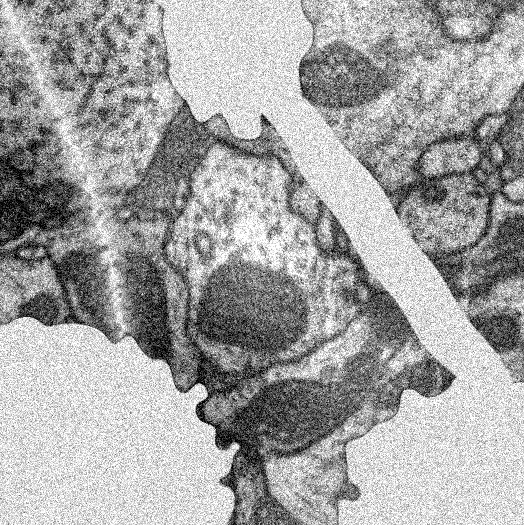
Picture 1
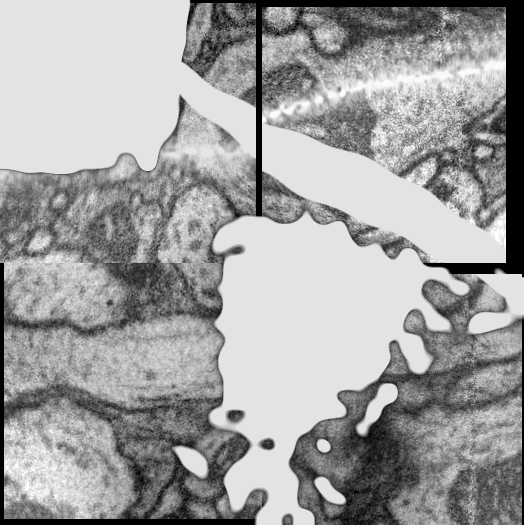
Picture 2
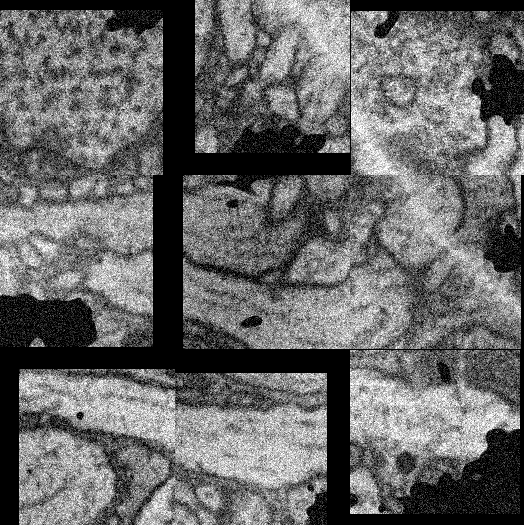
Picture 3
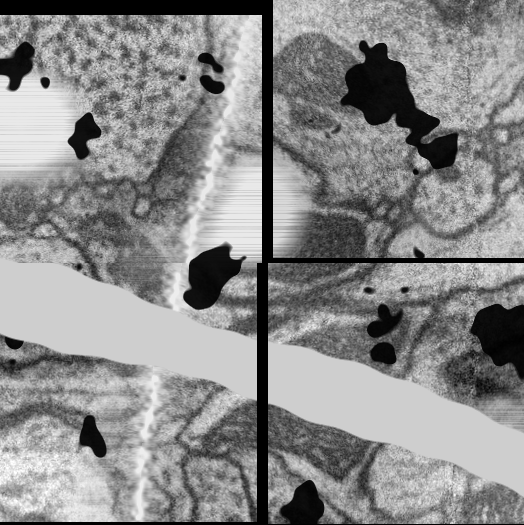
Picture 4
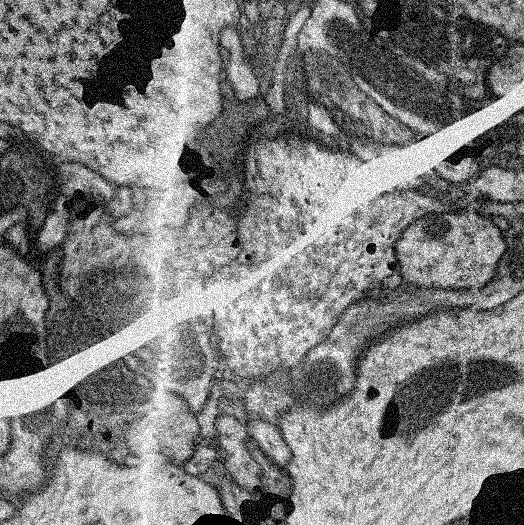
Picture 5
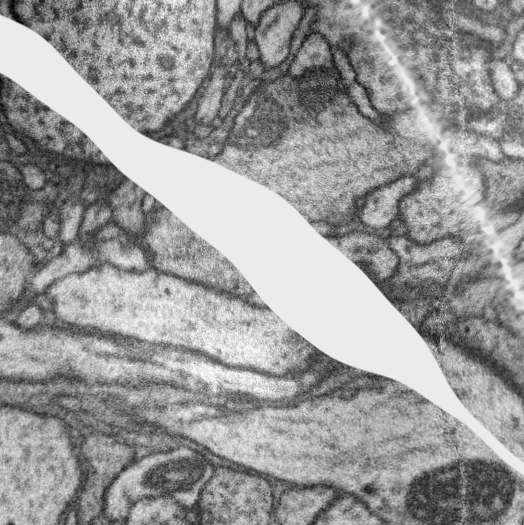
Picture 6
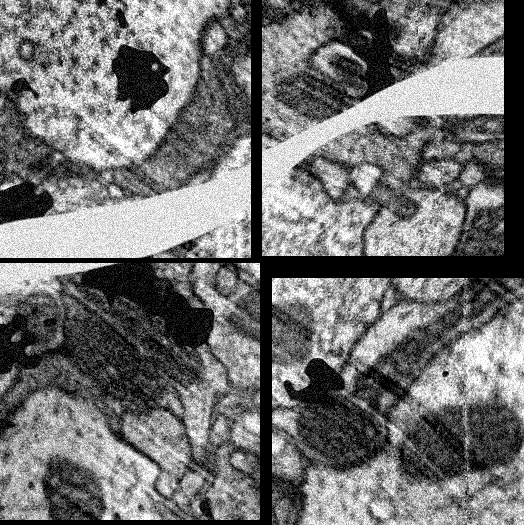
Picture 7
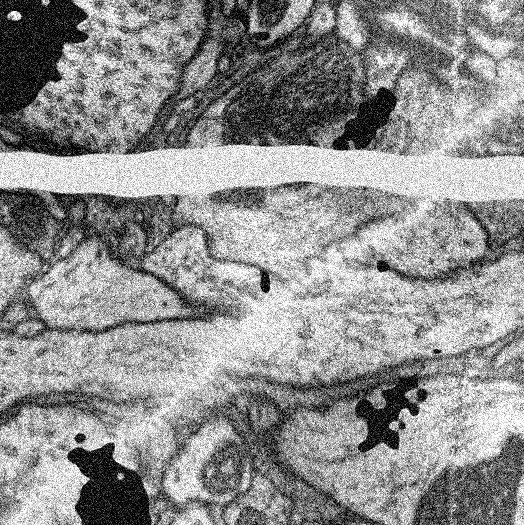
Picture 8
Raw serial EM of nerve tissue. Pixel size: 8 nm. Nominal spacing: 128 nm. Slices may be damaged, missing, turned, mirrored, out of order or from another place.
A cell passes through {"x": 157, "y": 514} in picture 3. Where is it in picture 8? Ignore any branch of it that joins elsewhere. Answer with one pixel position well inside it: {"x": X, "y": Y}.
{"x": 216, "y": 464}

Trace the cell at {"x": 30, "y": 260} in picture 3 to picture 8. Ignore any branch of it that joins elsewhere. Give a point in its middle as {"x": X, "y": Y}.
{"x": 27, "y": 217}

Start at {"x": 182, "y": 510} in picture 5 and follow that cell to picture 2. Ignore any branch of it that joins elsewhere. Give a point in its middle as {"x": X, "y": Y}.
{"x": 42, "y": 512}

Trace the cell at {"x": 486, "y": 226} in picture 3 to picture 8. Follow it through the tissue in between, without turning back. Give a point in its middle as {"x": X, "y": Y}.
{"x": 504, "y": 217}

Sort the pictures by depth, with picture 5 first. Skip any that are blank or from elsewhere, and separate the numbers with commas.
5, 7, 1, 4, 2, 8, 6, 3

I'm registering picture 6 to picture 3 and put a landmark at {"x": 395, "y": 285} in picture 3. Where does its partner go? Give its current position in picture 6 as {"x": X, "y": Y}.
{"x": 404, "y": 249}

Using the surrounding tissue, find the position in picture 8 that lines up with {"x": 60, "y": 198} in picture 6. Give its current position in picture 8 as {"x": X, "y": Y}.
{"x": 65, "y": 212}

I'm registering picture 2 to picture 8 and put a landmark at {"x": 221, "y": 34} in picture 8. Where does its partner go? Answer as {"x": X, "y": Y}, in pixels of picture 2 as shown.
{"x": 197, "y": 28}

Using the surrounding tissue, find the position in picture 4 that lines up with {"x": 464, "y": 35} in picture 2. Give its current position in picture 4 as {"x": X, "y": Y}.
{"x": 491, "y": 15}

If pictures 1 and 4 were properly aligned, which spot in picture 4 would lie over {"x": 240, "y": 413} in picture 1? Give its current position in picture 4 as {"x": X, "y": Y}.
{"x": 247, "y": 415}

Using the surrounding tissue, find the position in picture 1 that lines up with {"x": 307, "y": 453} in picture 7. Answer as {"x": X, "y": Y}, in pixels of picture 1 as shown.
{"x": 262, "y": 424}

